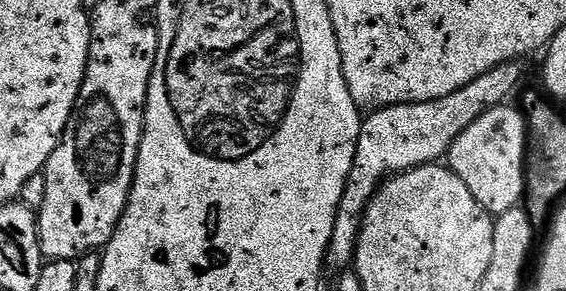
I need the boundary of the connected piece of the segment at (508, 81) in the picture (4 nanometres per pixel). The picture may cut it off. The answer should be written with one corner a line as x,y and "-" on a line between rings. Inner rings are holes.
518,60
497,66
481,78
453,90
445,98
433,98
433,102
416,104
390,104
388,108
376,108
366,117
357,138
357,154
353,158
353,170
345,182
345,194
341,194
341,206
333,222
333,238
327,247
328,265
336,264
339,270
346,269
355,259
355,247
359,241
359,231
363,225
363,215
367,204
375,196
383,181
408,172
411,168
420,168
422,164
434,164
446,157
448,150
457,142
457,138
483,112
506,105
515,92
519,79
523,76
524,65

